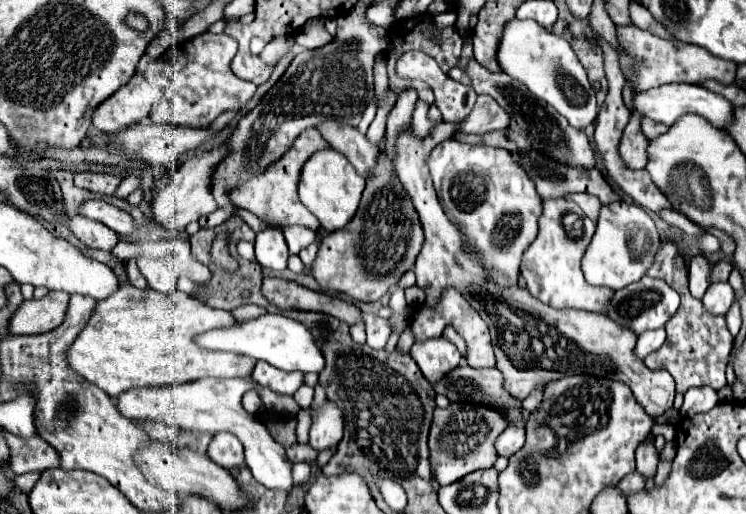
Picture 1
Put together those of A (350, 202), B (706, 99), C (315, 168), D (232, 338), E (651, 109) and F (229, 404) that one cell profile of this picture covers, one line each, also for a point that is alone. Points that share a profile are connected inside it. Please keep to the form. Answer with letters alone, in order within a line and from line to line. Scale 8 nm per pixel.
A C
B E
D
F

